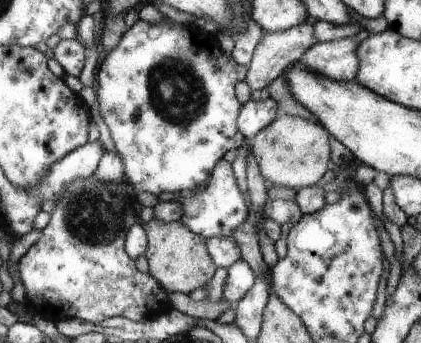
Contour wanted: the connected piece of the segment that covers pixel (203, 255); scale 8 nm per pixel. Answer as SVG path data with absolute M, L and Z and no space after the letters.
M154 218L142 224L147 235L145 256L150 274L165 290L188 297L189 293L204 287L208 281L214 279L218 265L207 249L207 238L202 234L188 229L182 221L166 222Z

